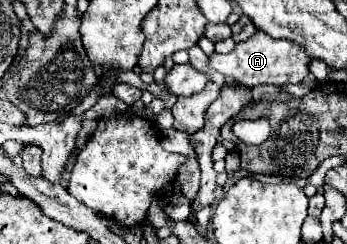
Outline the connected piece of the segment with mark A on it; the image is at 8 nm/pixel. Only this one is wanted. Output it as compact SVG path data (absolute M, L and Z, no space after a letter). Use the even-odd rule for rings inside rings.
M257 31L251 39L237 43L231 53L227 55L213 53L213 57L209 59L209 65L213 69L217 69L219 73L223 73L233 81L241 81L247 87L301 83L309 73L309 63L311 63L311 57L305 53L301 45L287 39L273 39L261 31Z

